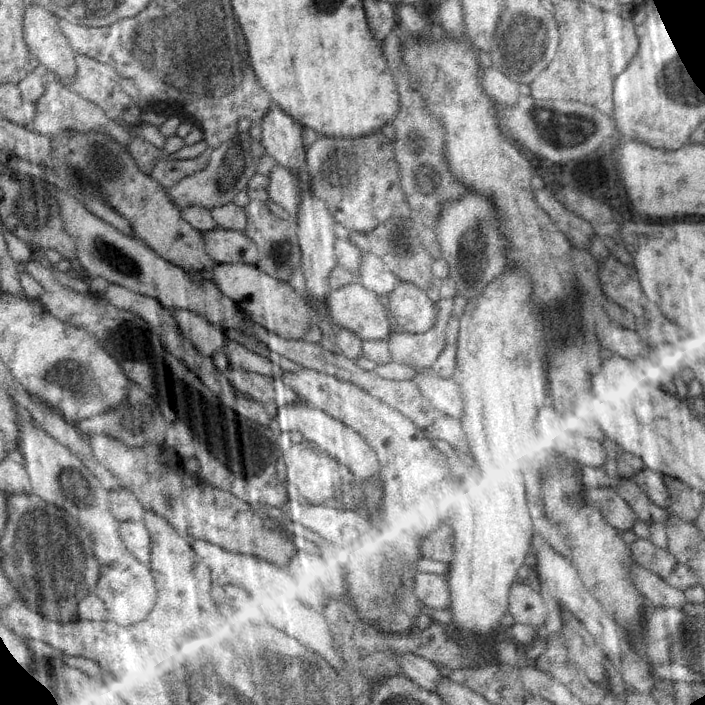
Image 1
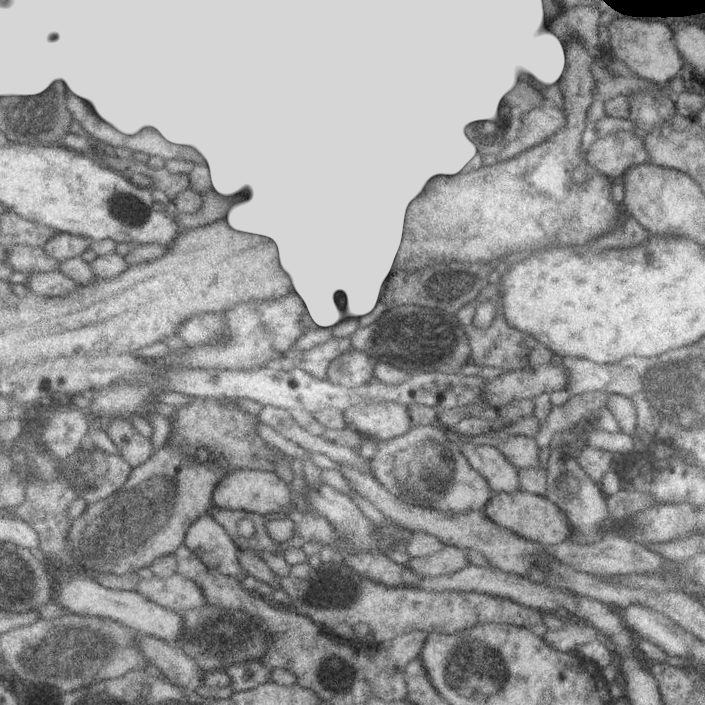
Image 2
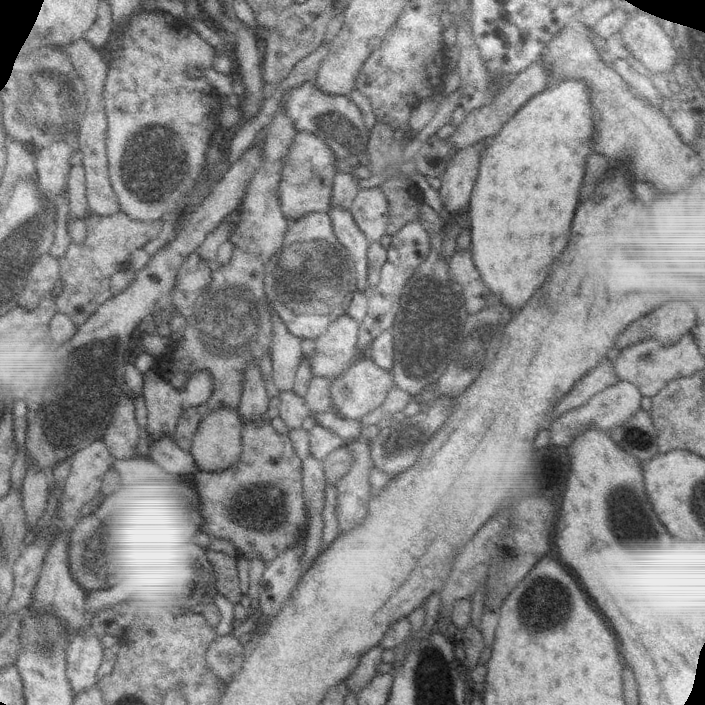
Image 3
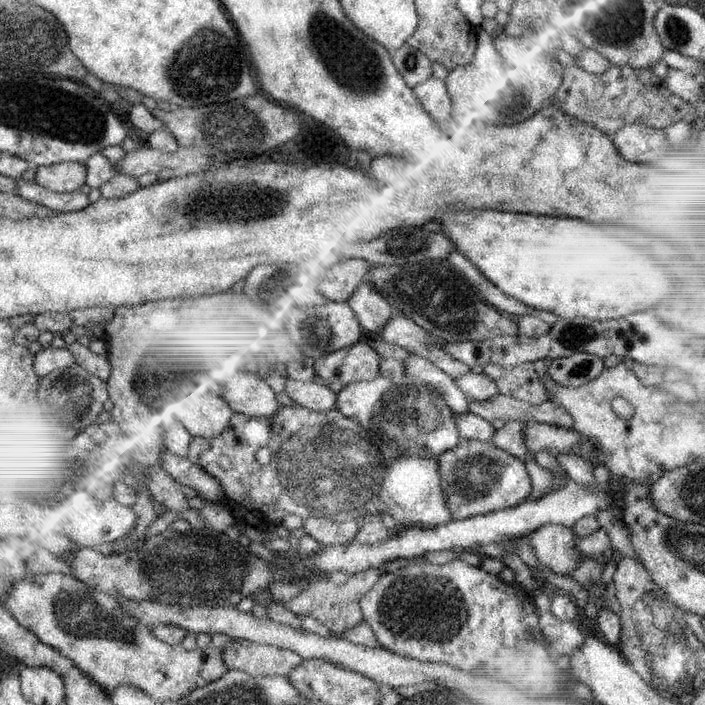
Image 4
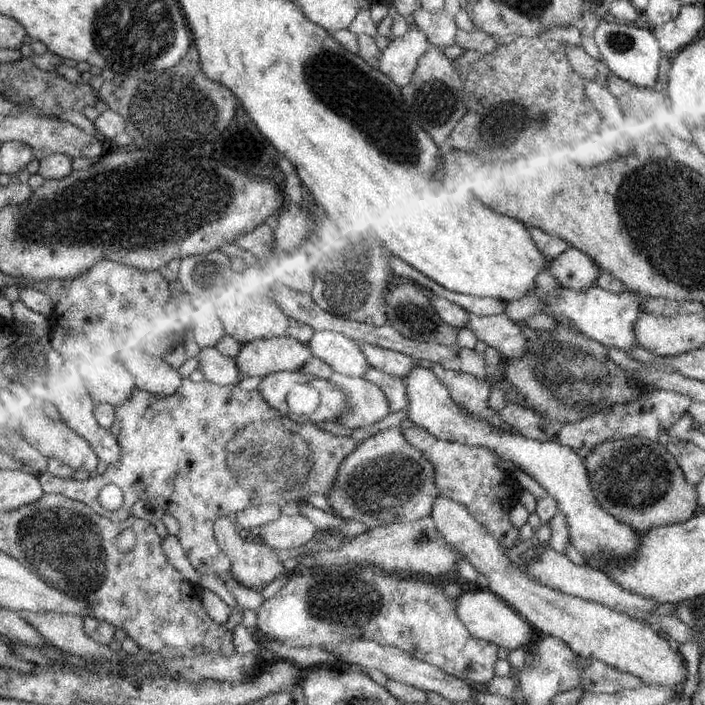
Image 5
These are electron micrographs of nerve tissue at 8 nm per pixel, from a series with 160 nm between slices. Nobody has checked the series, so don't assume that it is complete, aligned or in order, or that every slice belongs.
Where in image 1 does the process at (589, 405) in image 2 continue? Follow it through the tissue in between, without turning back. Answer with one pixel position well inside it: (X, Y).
(280, 255)

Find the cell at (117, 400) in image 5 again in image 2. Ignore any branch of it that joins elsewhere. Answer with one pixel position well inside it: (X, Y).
(264, 493)

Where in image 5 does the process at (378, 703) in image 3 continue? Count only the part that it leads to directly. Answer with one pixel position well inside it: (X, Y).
(12, 157)

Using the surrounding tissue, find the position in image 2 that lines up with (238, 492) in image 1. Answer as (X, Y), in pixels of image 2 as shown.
(301, 610)

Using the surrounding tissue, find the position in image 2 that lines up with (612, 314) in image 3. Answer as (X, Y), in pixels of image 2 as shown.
(513, 181)

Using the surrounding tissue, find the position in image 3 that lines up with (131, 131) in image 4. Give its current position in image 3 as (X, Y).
(451, 649)

